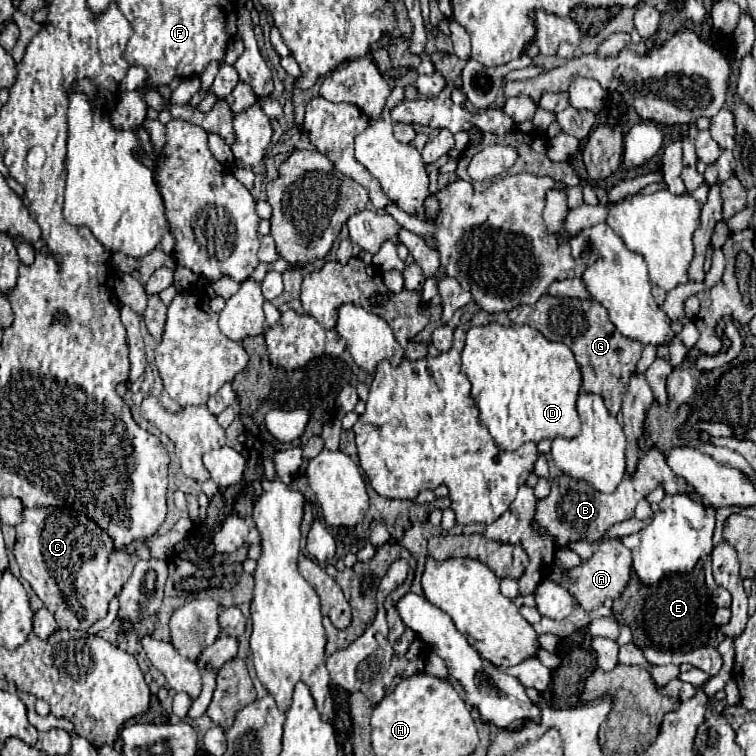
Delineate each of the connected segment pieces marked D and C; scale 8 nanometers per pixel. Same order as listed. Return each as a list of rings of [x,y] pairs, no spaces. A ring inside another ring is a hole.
[[[500,324],[470,328],[466,332],[466,346],[464,346],[464,352],[462,352],[462,372],[472,382],[472,398],[476,400],[476,406],[480,410],[480,422],[490,430],[490,434],[492,434],[492,438],[494,438],[494,442],[500,450],[510,452],[510,450],[516,450],[518,446],[522,446],[524,442],[536,442],[538,444],[540,440],[554,440],[558,436],[560,438],[574,438],[580,432],[580,418],[578,418],[578,412],[576,412],[576,400],[578,400],[580,386],[582,386],[582,374],[580,374],[578,362],[574,360],[574,354],[566,344],[546,340],[536,328],[530,328],[530,326],[500,326]]]
[[[24,508],[24,520],[16,526],[14,556],[22,578],[30,582],[44,606],[56,616],[58,628],[88,630],[88,626],[106,616],[110,600],[120,594],[134,570],[134,564],[150,558],[150,550],[144,540],[134,540],[130,546],[124,546],[122,552],[114,550],[112,538],[82,512],[72,512],[70,508]]]

